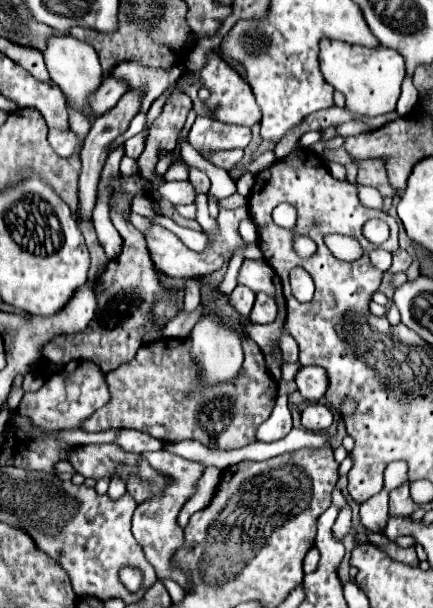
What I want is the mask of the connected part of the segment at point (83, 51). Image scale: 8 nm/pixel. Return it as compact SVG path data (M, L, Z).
M54 36L48 40L48 48L44 50L44 62L50 78L60 86L70 106L90 120L92 112L88 106L88 96L92 96L92 92L96 92L96 88L102 84L102 66L98 62L96 50L80 40L76 42L72 36Z

